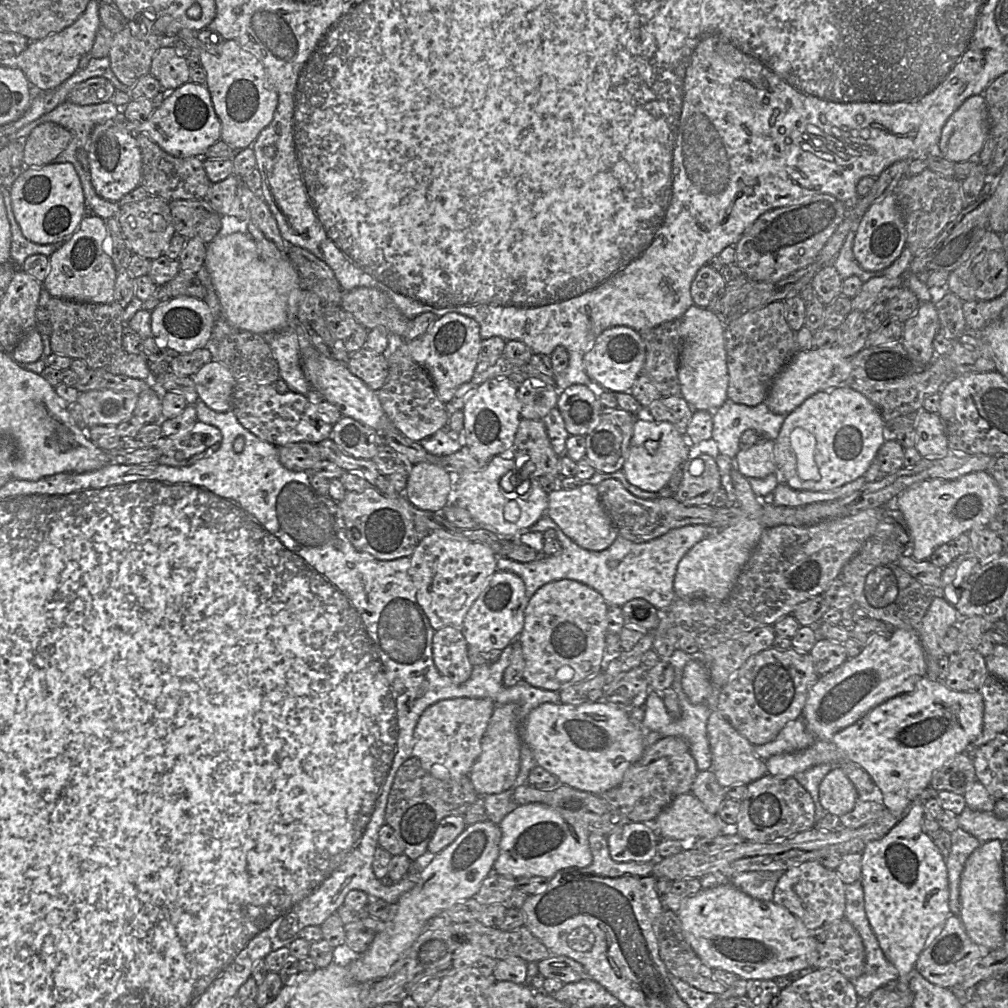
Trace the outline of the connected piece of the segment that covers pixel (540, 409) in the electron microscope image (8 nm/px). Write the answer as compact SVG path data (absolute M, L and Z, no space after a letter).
M525 379L518 389L521 418L542 420L557 407L559 391L542 380Z

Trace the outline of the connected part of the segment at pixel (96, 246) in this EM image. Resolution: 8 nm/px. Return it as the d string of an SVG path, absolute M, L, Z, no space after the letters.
M87 214L78 229L50 257L49 273L43 287L52 297L84 303L108 304L115 300L117 270L107 252L106 220Z

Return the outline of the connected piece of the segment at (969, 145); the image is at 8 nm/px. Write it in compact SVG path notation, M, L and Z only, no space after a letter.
M974 95L948 118L937 146L942 157L959 163L978 159L988 137L985 97Z

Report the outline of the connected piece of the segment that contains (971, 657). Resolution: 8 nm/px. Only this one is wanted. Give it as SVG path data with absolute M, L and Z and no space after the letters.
M977 649L949 655L949 672L943 684L958 692L979 691L989 675L985 657Z

